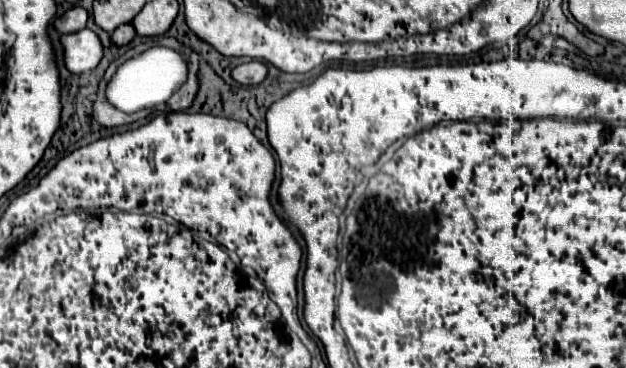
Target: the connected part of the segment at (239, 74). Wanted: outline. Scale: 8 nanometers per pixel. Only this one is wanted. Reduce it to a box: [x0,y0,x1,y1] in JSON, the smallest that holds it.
[231,60,267,86]

